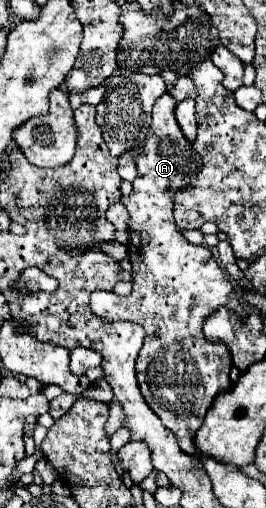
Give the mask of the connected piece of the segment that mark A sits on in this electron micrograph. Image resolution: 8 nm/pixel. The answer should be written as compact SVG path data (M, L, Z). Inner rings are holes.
M162 95L154 109L148 137L138 147L122 153L122 157L132 159L138 167L132 193L122 197L130 215L128 255L134 277L132 293L120 297L113 291L94 291L90 295L90 309L104 321L134 321L144 327L146 339L136 359L140 391L164 427L178 437L180 449L196 455L194 437L206 411L220 393L232 389L228 377L232 369L230 349L222 341L208 341L202 325L220 307L234 311L240 319L246 317L246 311L234 291L234 281L220 269L212 251L206 245L192 245L176 227L174 195L198 179L196 167L202 165L202 159L176 121L176 101L172 95Z

